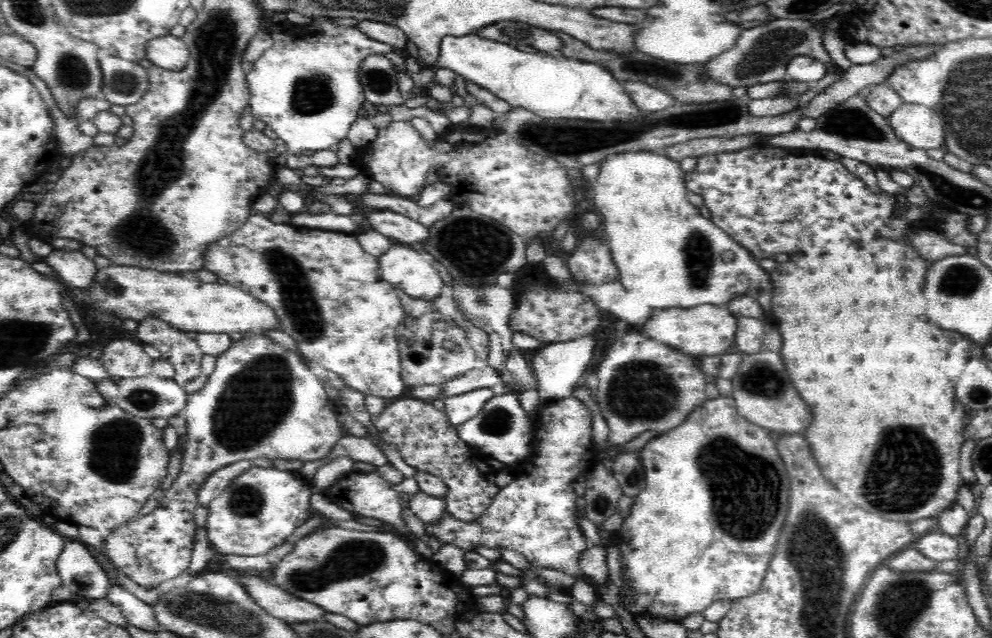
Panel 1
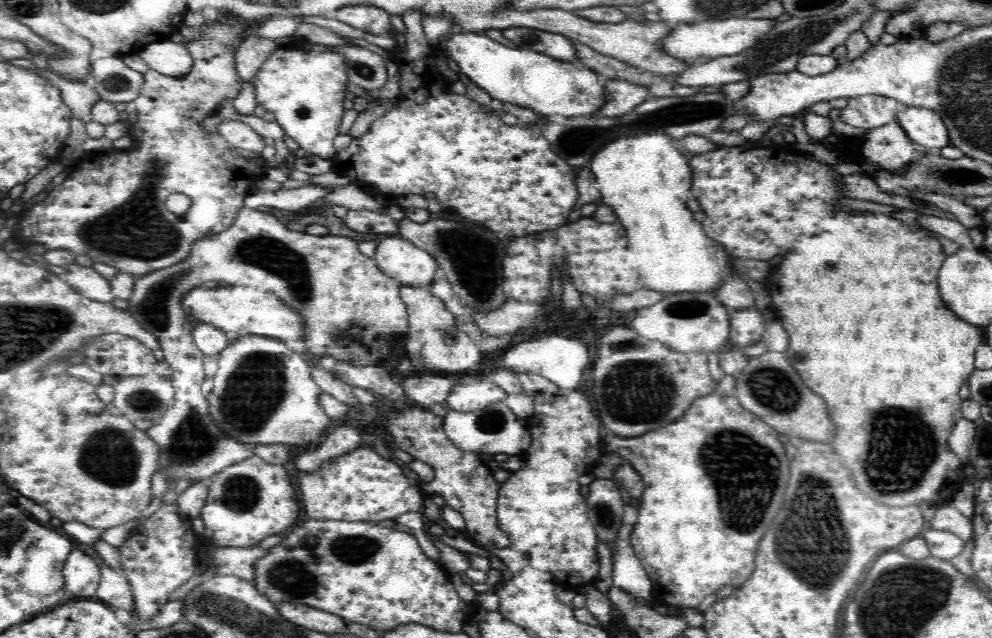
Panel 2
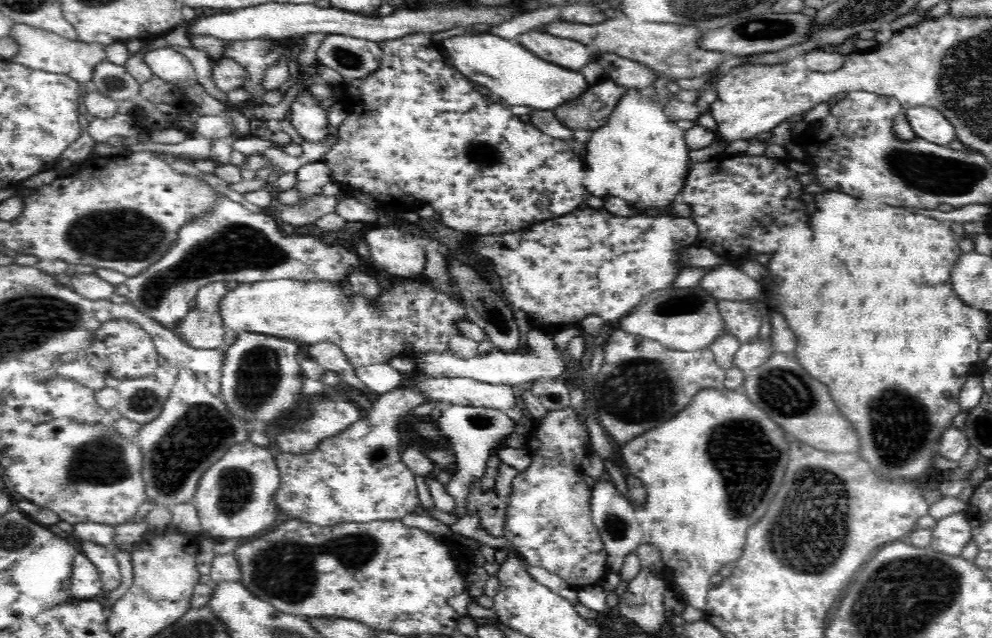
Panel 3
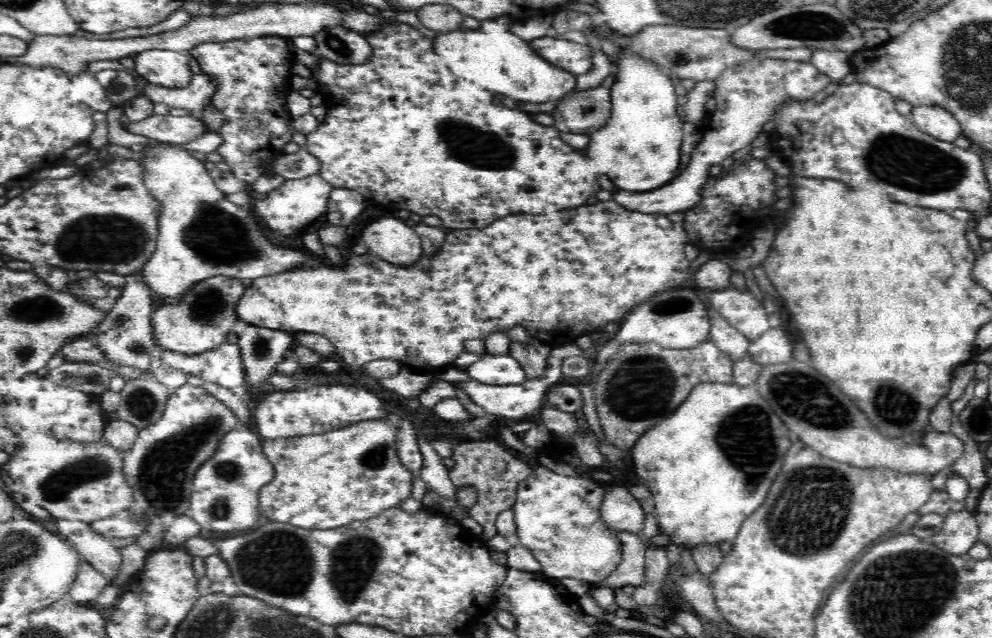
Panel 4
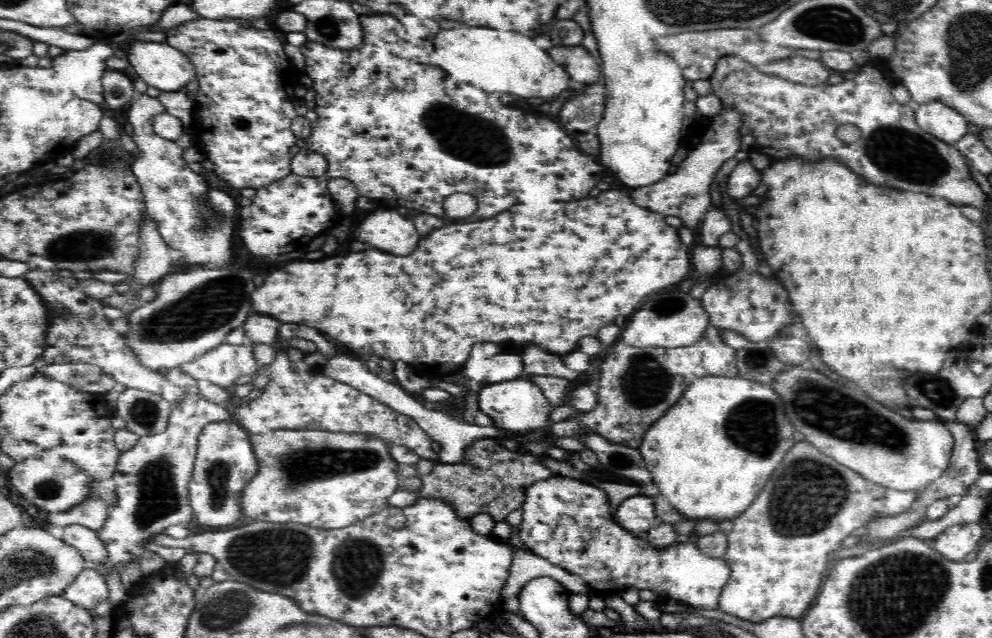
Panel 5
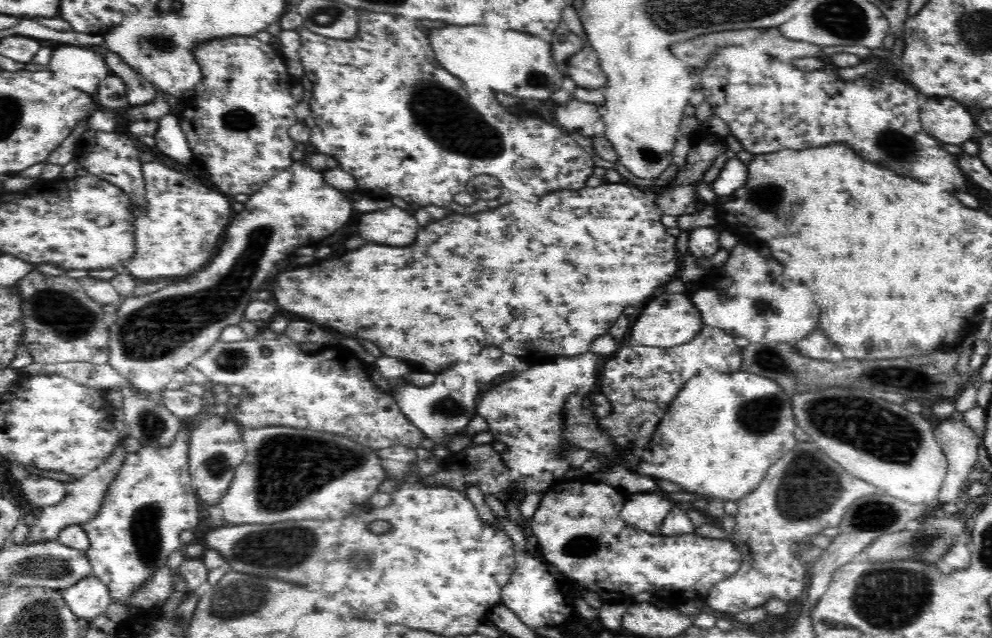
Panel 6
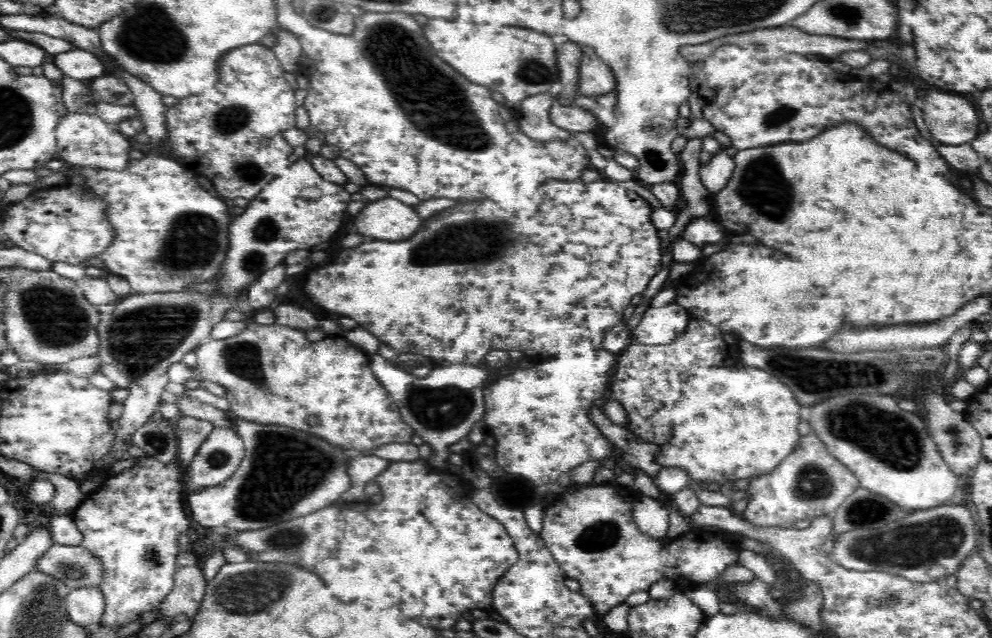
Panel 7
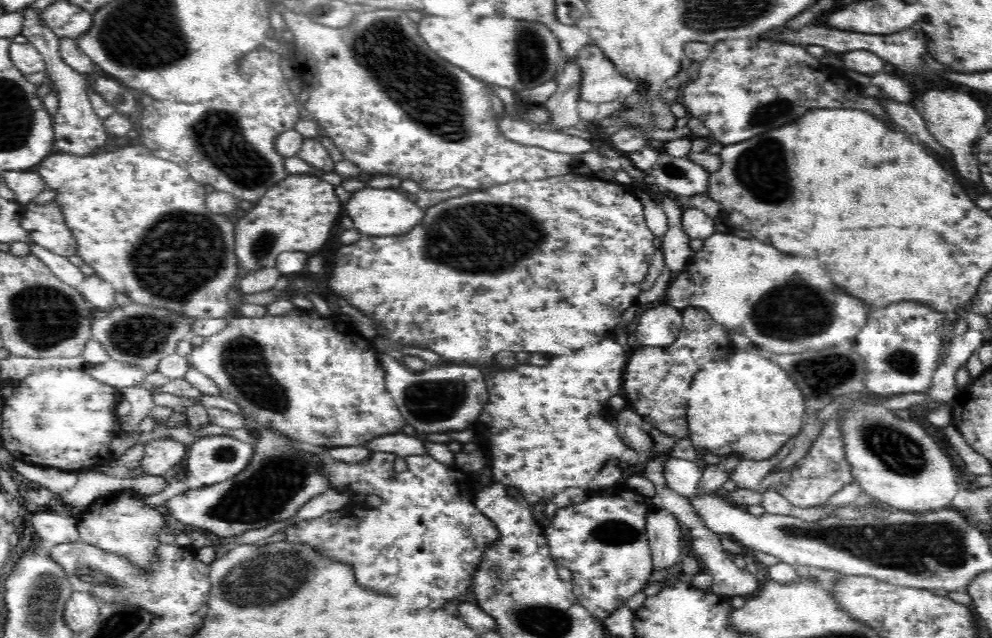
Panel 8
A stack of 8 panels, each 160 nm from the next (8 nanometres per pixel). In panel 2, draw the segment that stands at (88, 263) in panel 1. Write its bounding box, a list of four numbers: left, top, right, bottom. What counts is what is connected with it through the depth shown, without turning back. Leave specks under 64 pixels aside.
[63,262,115,303]

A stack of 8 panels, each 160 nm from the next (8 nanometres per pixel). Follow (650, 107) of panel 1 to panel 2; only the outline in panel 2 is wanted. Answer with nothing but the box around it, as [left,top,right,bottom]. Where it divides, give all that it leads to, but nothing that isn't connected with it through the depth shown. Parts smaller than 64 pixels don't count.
[598,79,651,116]

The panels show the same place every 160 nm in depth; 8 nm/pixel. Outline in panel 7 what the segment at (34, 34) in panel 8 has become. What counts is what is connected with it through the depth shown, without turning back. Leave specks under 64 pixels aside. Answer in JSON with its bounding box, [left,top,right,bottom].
[55,111,133,170]

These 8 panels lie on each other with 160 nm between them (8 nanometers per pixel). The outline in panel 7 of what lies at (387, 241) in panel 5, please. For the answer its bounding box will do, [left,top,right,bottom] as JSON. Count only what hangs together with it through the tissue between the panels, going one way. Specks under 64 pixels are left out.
[356,196,423,240]

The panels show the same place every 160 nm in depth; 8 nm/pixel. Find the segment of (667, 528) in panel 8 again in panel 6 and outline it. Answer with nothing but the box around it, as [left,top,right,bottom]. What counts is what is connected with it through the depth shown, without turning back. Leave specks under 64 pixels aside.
[620,493,672,533]

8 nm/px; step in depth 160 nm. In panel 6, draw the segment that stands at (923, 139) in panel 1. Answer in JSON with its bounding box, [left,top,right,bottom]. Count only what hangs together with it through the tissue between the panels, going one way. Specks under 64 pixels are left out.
[919,98,976,146]

